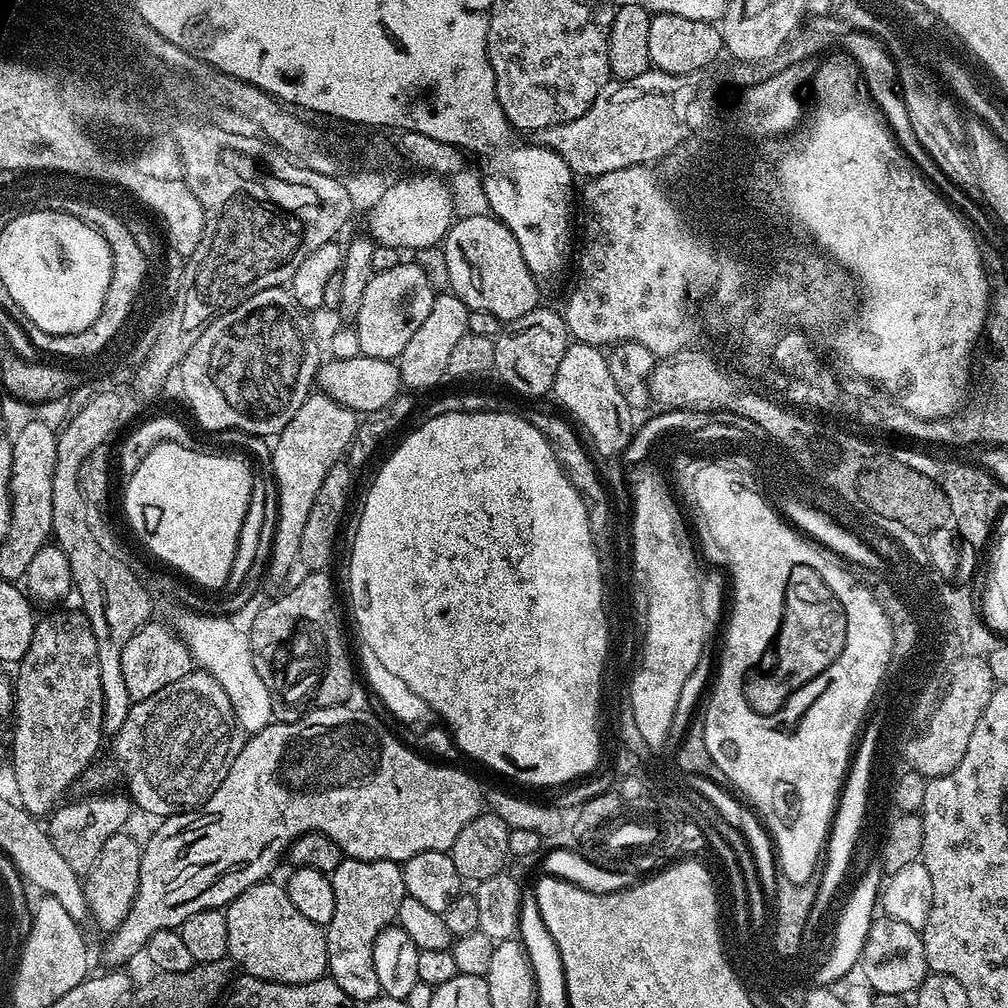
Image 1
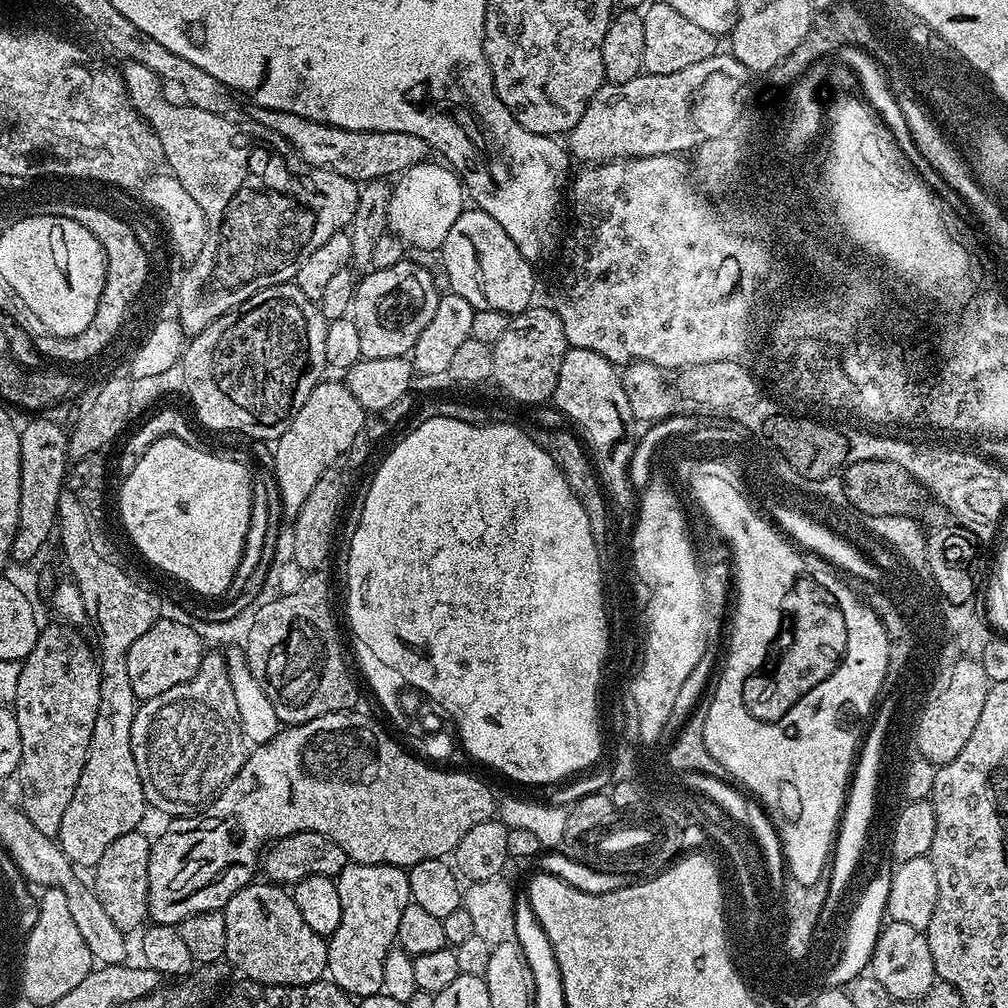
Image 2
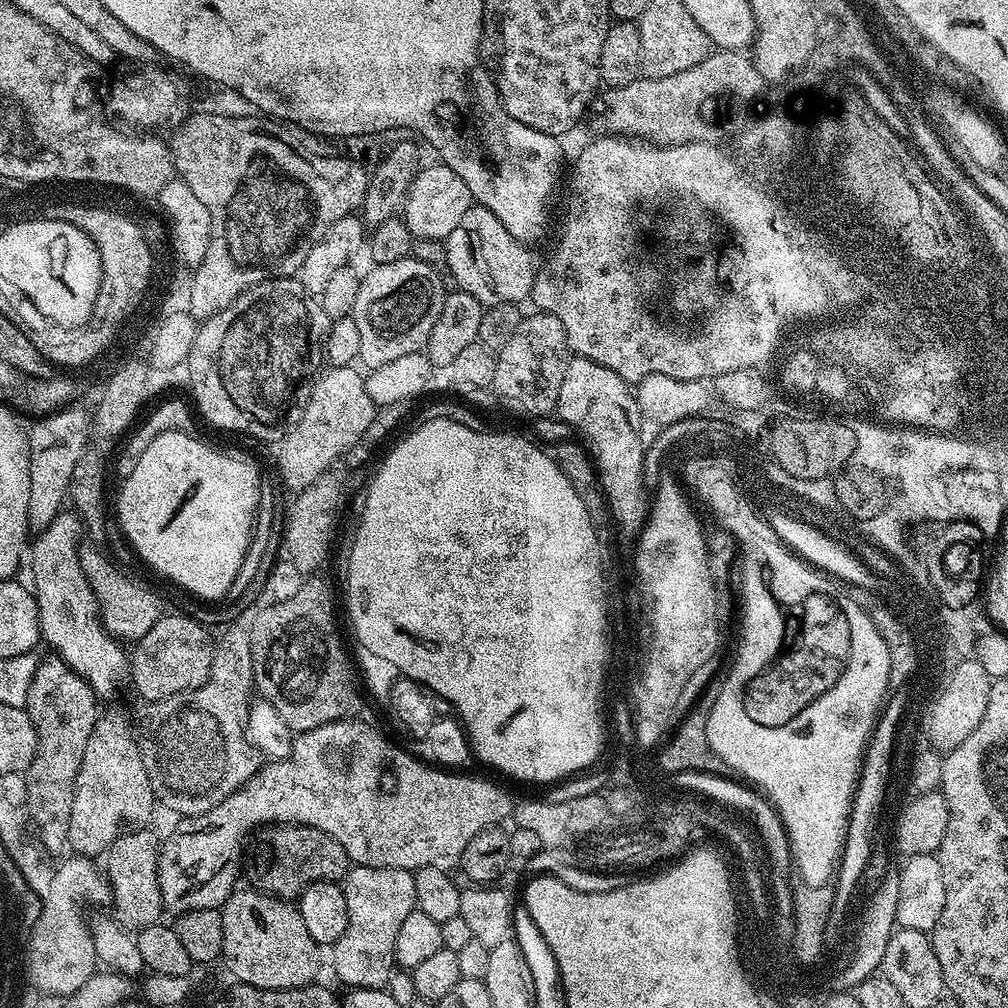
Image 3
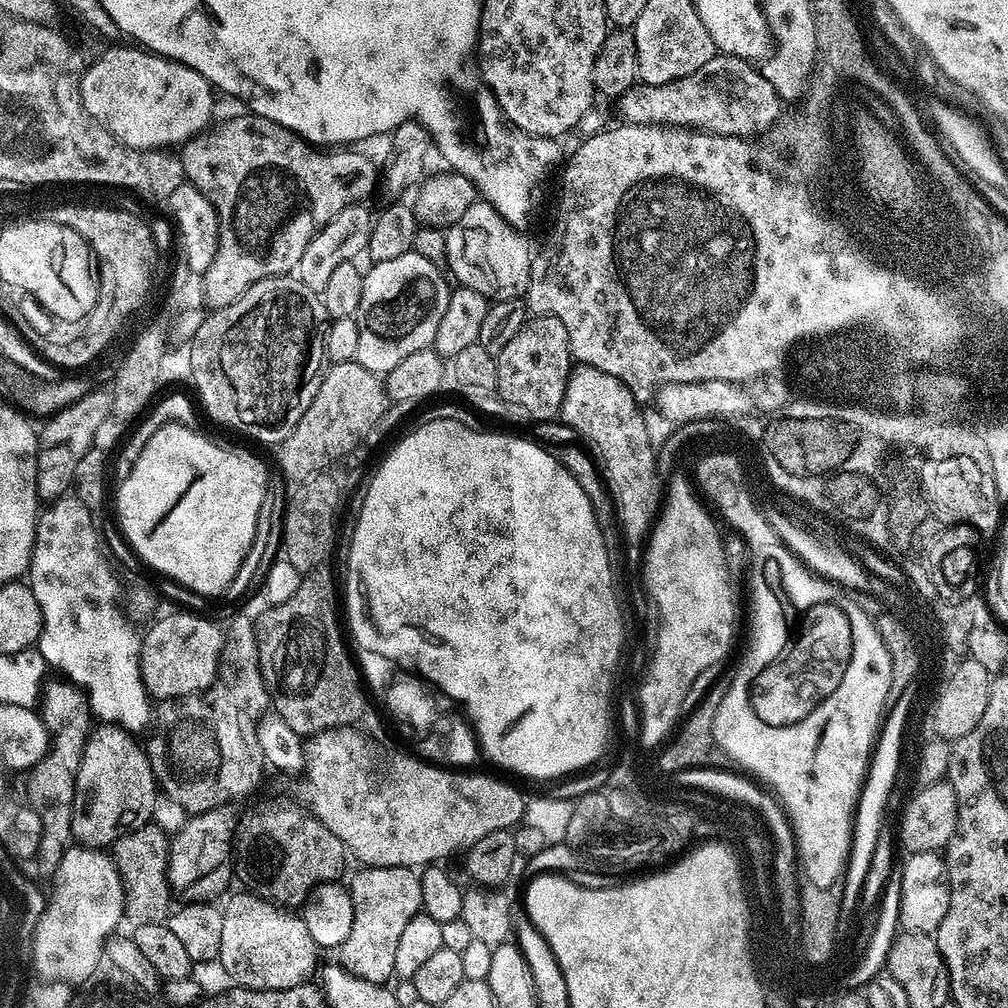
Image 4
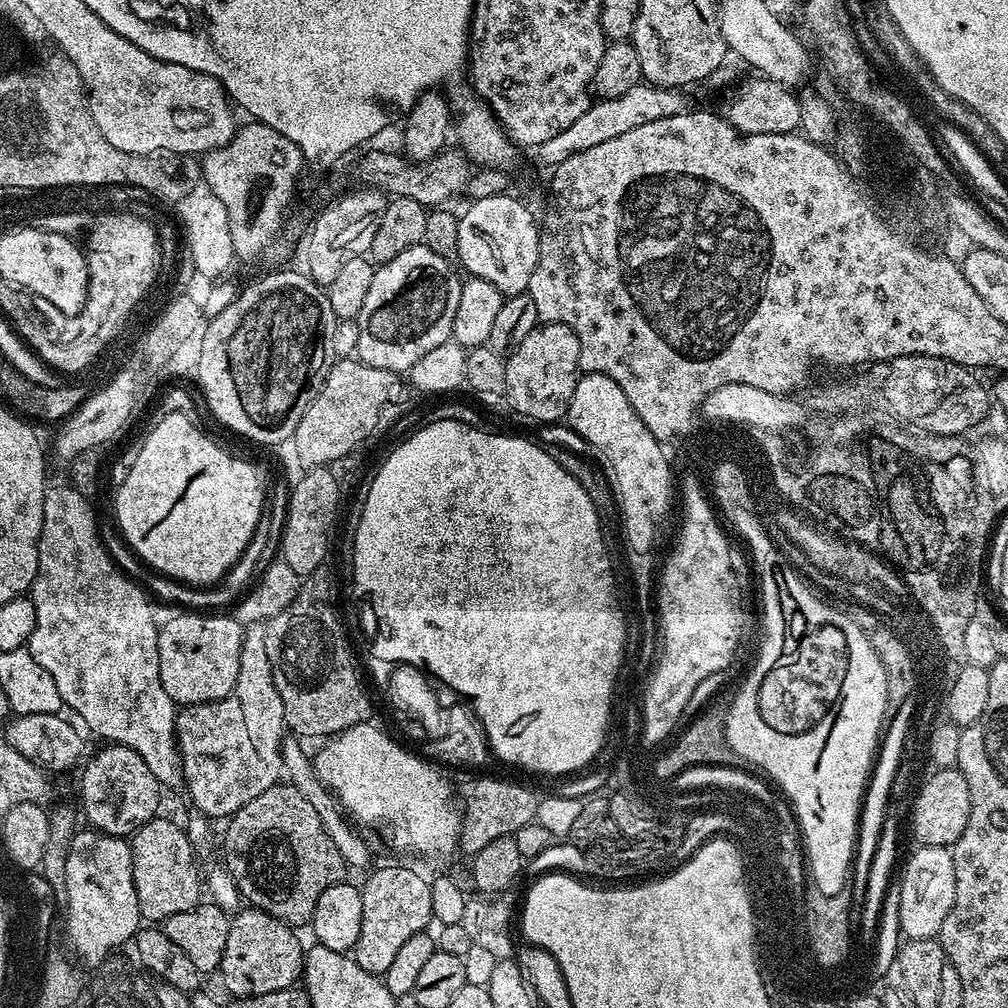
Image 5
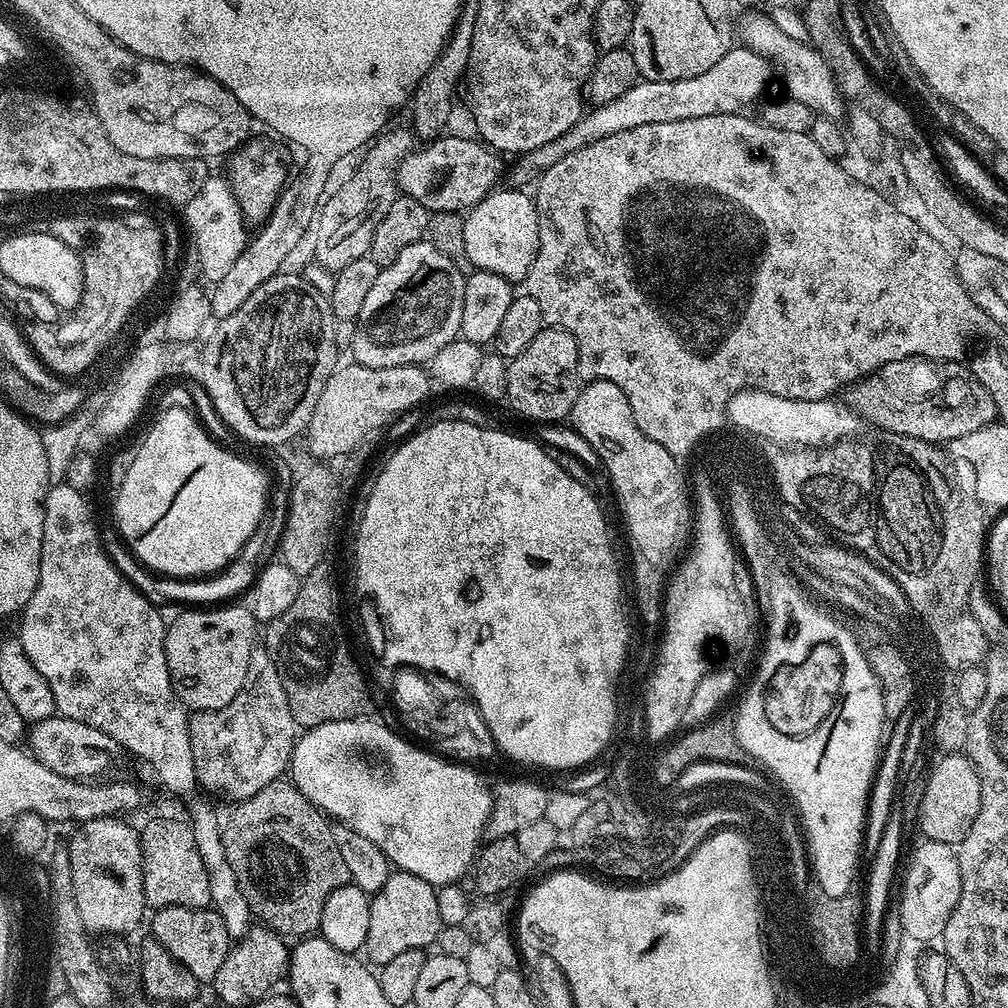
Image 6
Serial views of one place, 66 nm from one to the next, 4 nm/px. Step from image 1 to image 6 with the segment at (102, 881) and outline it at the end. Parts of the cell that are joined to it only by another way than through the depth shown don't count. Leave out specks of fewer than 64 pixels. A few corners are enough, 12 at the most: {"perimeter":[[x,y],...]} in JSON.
{"perimeter":[[187,819],[139,829],[149,909],[211,905]]}

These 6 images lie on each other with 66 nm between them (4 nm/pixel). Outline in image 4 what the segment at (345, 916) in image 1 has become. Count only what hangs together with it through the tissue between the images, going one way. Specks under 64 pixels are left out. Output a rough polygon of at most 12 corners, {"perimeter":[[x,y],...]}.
{"perimeter":[[370,868],[350,883],[354,923],[338,963],[393,979],[394,949],[421,915],[411,868]]}

